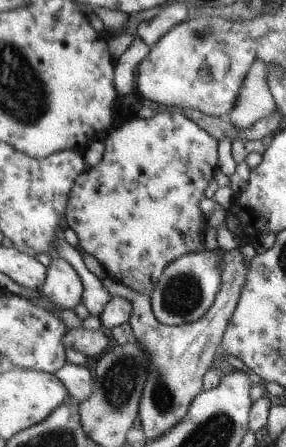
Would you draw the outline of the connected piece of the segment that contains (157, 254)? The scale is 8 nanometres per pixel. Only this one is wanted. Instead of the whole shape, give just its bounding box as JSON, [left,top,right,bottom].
[66,112,217,296]

